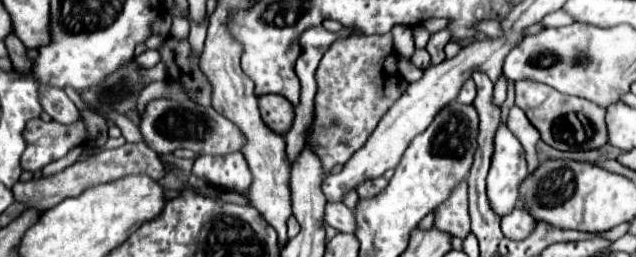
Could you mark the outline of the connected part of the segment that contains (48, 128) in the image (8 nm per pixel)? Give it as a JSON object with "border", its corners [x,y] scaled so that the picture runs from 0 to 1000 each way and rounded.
{"border":[[[129,455],[123,463],[123,479],[110,479],[110,494],[85,479],[85,471],[69,479],[66,463],[50,463],[41,479],[41,510],[35,525],[41,541],[41,588],[35,595],[31,642],[38,665],[50,665],[50,673],[63,665],[69,642],[75,642],[88,619],[97,619],[110,580],[116,580],[129,556],[138,556],[138,502],[135,502]]]}

